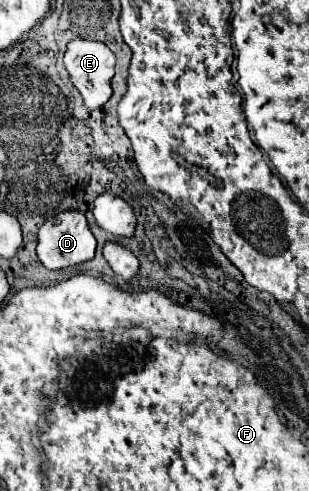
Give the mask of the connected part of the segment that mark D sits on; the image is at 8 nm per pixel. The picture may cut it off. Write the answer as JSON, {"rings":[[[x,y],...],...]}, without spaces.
{"rings":[[[67,210],[67,212],[59,212],[57,216],[53,216],[51,220],[47,220],[41,228],[39,228],[39,244],[37,244],[37,256],[41,260],[41,264],[49,270],[63,270],[69,266],[77,266],[83,264],[87,260],[91,260],[95,256],[95,236],[91,234],[87,220],[81,212],[77,210]]]}

